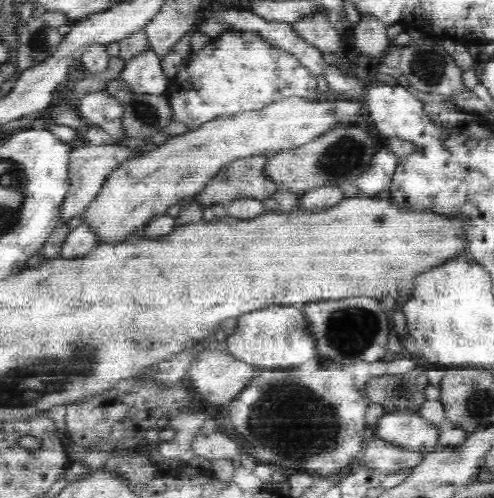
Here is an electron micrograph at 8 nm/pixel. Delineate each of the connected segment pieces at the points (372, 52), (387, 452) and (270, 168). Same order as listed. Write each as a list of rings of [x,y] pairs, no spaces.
[[[362,15],[362,20],[351,29],[350,33],[358,54],[366,56],[372,63],[374,60],[382,58],[390,50],[386,26],[374,20],[371,16]]]
[[[367,434],[365,450],[362,454],[362,463],[370,468],[380,470],[385,476],[398,473],[402,469],[414,469],[422,462],[424,453],[397,446],[387,442],[378,435]]]
[[[343,126],[307,143],[266,156],[263,174],[277,189],[298,197],[324,186],[342,188],[354,184],[354,179],[363,174],[377,146],[372,136],[358,126]]]

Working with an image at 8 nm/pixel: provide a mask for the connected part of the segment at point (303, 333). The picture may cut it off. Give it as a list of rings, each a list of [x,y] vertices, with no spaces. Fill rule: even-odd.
[[[270,305],[240,315],[235,332],[221,346],[236,360],[263,369],[288,369],[314,356],[299,305]]]

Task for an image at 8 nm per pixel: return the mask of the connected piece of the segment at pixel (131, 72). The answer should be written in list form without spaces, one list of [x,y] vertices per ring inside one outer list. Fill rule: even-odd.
[[[148,44],[130,57],[120,78],[139,93],[163,96],[167,78],[162,73],[160,55]]]

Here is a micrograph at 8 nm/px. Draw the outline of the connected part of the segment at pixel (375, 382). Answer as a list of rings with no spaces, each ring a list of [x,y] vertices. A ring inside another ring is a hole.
[[[418,368],[400,376],[375,376],[367,386],[367,396],[371,402],[382,404],[384,411],[402,411],[402,404],[414,405],[414,409],[421,408],[428,400],[425,388],[428,388],[430,380],[426,371]]]

